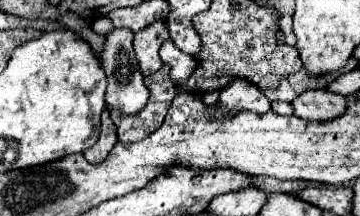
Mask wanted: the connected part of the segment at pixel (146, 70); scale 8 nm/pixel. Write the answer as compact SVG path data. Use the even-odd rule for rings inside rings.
M155 22L155 24L149 24L145 26L143 30L139 30L135 34L135 40L133 40L133 48L135 48L135 54L137 54L137 60L139 60L139 68L141 68L141 74L147 76L147 74L153 74L161 68L161 58L159 58L159 48L161 44L169 38L169 32L167 32L167 26L165 22Z

